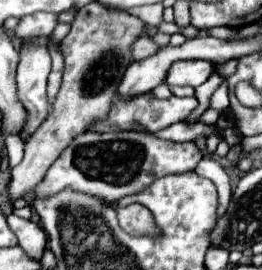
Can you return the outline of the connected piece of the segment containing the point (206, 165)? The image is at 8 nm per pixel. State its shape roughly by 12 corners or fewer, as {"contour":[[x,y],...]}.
{"contour":[[202,160],[196,174],[216,184],[218,216],[230,202],[230,180],[216,160]]}

